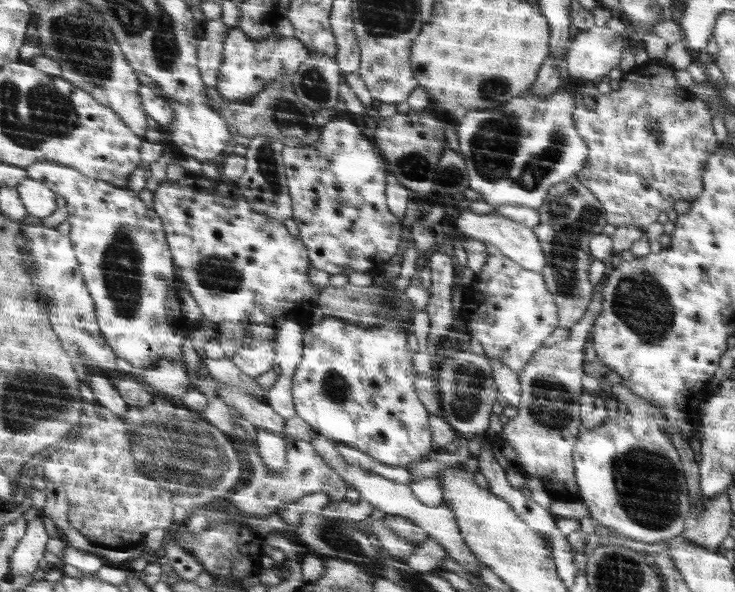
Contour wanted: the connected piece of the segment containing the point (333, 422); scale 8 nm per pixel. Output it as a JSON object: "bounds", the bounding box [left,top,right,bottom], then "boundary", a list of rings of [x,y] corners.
{"bounds":[292,316,432,467],"boundary":[[[325,316],[304,330],[303,353],[292,383],[296,415],[317,434],[342,443],[389,466],[406,467],[424,461],[432,452],[428,412],[416,396],[412,352],[406,350],[406,334],[398,323],[361,327],[350,321]]]}

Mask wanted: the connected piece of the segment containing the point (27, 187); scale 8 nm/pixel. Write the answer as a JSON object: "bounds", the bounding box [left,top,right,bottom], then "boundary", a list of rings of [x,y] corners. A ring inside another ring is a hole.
{"bounds":[17,177,58,221],"boundary":[[[28,177],[17,190],[25,202],[32,219],[40,221],[58,210],[58,194],[41,180]]]}

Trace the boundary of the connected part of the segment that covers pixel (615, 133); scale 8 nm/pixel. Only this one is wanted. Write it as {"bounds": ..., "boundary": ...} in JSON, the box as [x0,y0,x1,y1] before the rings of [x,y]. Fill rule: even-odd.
{"bounds":[574,60,716,228],"boundary":[[[650,60],[648,63],[632,68],[632,71],[627,73],[620,81],[619,86],[621,89],[618,91],[601,94],[599,85],[576,85],[575,88],[575,96],[578,98],[574,110],[575,127],[579,135],[583,138],[583,141],[587,142],[588,150],[590,150],[586,164],[583,166],[582,170],[576,174],[576,177],[587,190],[590,190],[590,193],[598,199],[598,202],[600,202],[604,209],[607,223],[615,227],[624,224],[635,224],[636,226],[647,228],[647,226],[657,221],[660,212],[670,212],[676,201],[682,200],[690,202],[690,200],[698,198],[698,196],[703,193],[703,174],[706,172],[707,161],[710,160],[716,150],[716,138],[714,138],[714,130],[712,130],[712,118],[710,118],[710,112],[706,110],[706,104],[696,104],[699,100],[678,85],[673,69],[666,64],[666,62],[653,62],[655,61]],[[585,96],[590,96],[590,98],[596,101],[596,107],[594,109],[585,108],[582,102]]]}

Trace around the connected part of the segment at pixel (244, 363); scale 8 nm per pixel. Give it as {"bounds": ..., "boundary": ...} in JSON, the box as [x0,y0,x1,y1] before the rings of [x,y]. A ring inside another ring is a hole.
{"bounds":[231,339,276,378],"boundary":[[[275,339],[274,343],[254,343],[252,346],[244,344],[231,361],[234,366],[237,366],[244,374],[256,378],[268,370],[276,367],[275,362]]]}

